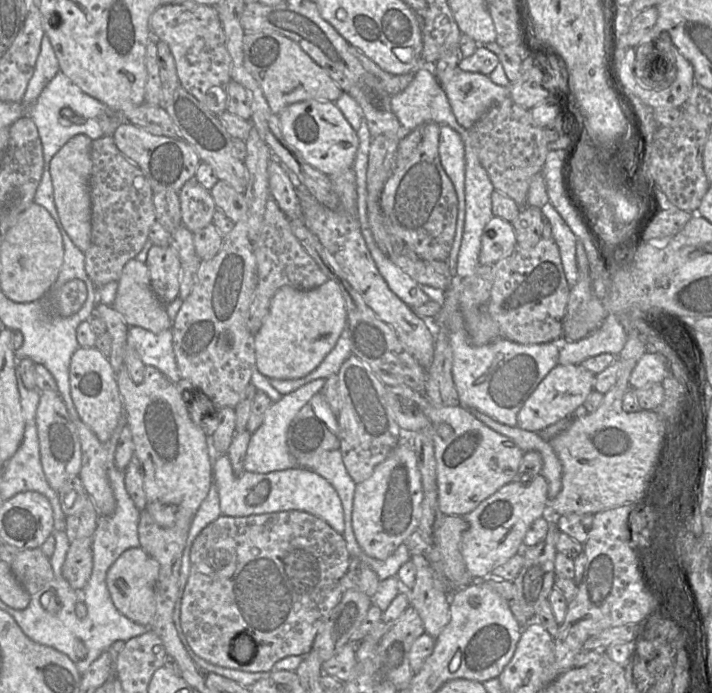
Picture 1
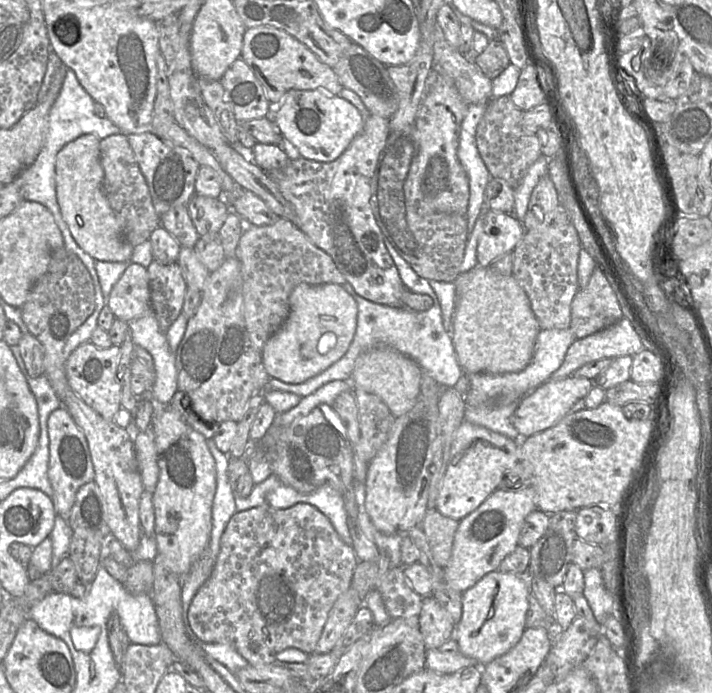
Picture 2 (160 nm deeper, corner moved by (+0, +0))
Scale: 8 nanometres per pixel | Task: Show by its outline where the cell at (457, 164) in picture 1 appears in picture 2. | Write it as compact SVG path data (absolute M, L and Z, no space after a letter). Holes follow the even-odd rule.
M487 103L469 104L461 123L457 157L469 181L469 198L466 211L468 235L482 214L484 190L490 179L489 171L482 160L476 145L476 128L482 118Z

